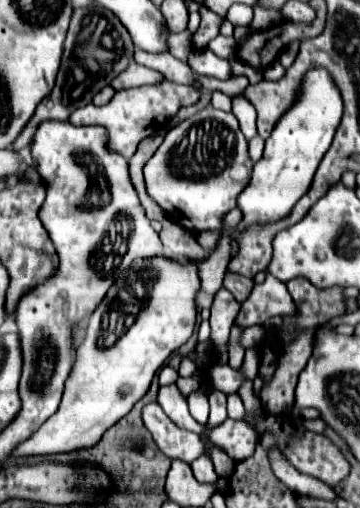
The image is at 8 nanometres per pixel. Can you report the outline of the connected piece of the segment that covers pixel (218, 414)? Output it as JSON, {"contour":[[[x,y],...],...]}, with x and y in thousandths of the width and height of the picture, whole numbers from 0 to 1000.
{"contour":[[[589,768],[578,783],[583,783],[583,823],[578,823],[572,839],[600,843],[633,823],[633,815],[628,815],[628,776]]]}

